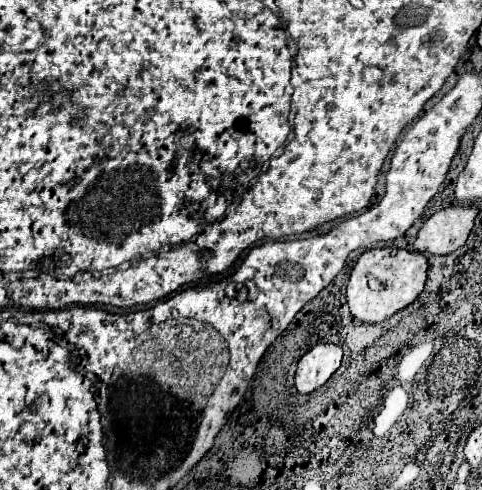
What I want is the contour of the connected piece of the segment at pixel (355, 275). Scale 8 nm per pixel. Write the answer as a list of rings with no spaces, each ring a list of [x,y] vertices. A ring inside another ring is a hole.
[[[385,246],[385,248],[373,248],[359,256],[357,264],[351,270],[349,282],[347,282],[347,304],[351,314],[361,322],[381,322],[401,308],[409,306],[423,290],[427,280],[427,258],[421,252],[409,252],[405,248]],[[367,274],[375,274],[383,282],[387,282],[387,288],[383,290],[371,290],[367,286]]]

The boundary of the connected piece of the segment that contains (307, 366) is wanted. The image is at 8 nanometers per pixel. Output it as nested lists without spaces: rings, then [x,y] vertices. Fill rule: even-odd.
[[[315,344],[301,356],[295,372],[295,386],[301,394],[321,388],[341,364],[343,350],[337,344]]]

